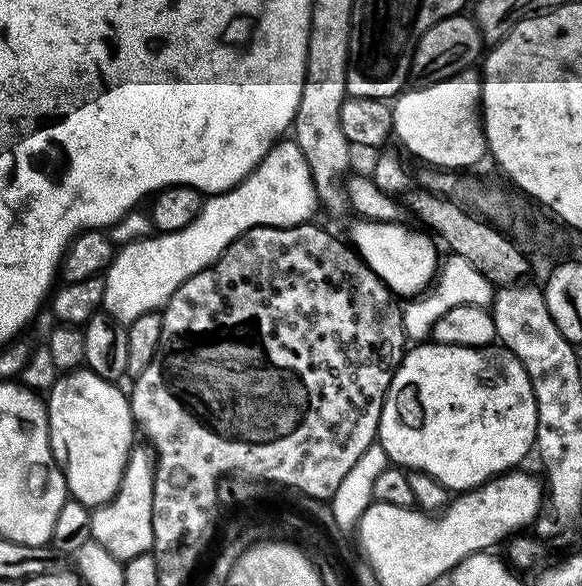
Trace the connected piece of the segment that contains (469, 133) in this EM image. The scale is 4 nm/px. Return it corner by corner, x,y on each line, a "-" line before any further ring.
464,71
441,82
409,87
399,93
393,106
393,131
406,149
424,164
447,171
471,167
487,155
485,132
475,112
481,103
482,78

